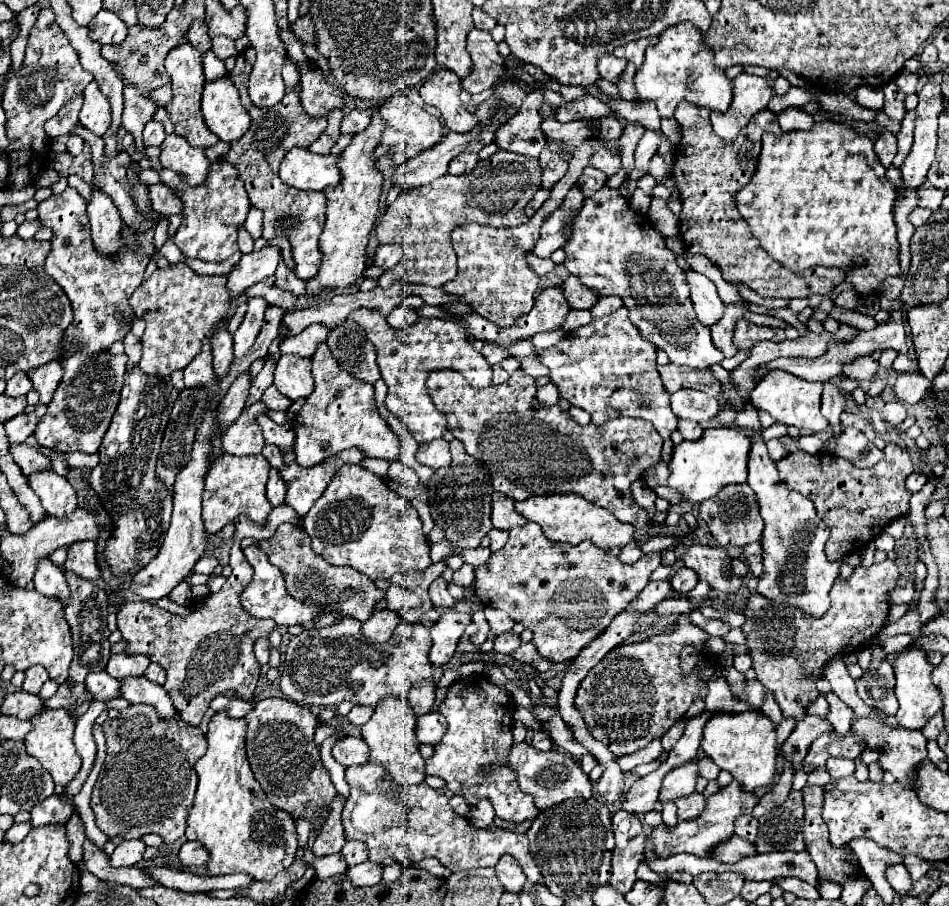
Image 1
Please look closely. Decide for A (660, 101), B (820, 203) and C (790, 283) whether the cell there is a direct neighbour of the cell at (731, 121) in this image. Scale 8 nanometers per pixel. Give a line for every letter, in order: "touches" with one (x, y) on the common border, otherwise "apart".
A: touches (730, 102)
B: apart
C: touches (739, 133)

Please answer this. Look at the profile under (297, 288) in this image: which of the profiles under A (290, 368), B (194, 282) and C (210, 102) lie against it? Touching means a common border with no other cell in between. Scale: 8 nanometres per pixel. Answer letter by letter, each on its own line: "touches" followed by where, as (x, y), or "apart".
A: apart
B: apart
C: apart

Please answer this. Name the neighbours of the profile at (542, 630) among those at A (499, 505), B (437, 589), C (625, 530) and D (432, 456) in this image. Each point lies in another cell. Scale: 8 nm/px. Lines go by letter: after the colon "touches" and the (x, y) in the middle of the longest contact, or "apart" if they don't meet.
A: touches (517, 525)
B: apart
C: touches (565, 542)
D: apart

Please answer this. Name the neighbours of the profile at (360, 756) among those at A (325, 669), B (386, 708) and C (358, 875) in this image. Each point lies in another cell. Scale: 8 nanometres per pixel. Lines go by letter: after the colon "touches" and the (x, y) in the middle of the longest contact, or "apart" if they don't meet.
A: apart
B: touches (368, 748)
C: apart

